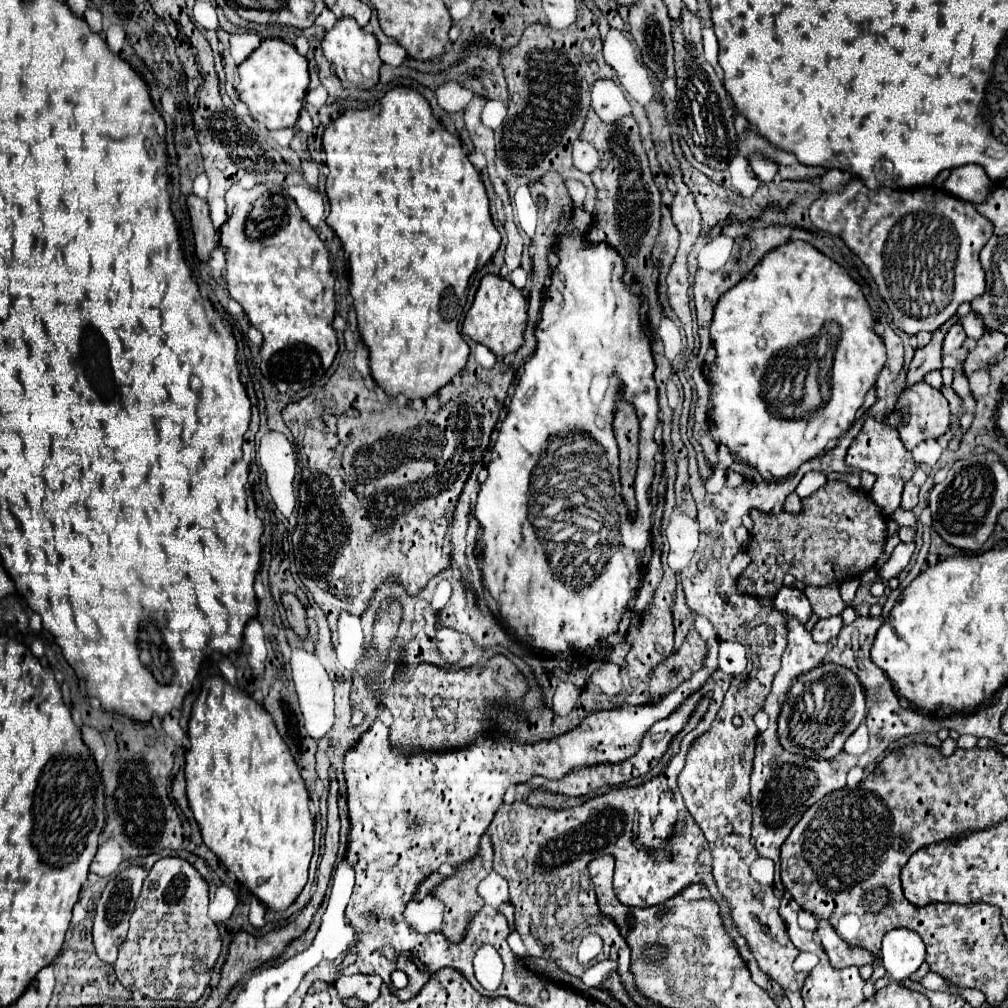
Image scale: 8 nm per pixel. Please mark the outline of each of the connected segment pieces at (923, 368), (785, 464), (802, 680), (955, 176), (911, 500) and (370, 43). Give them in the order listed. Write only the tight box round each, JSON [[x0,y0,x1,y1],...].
[[907,314,959,380],[709,242,885,480],[779,664,865,758],[945,164,993,204],[901,482,919,510],[323,18,381,90]]

